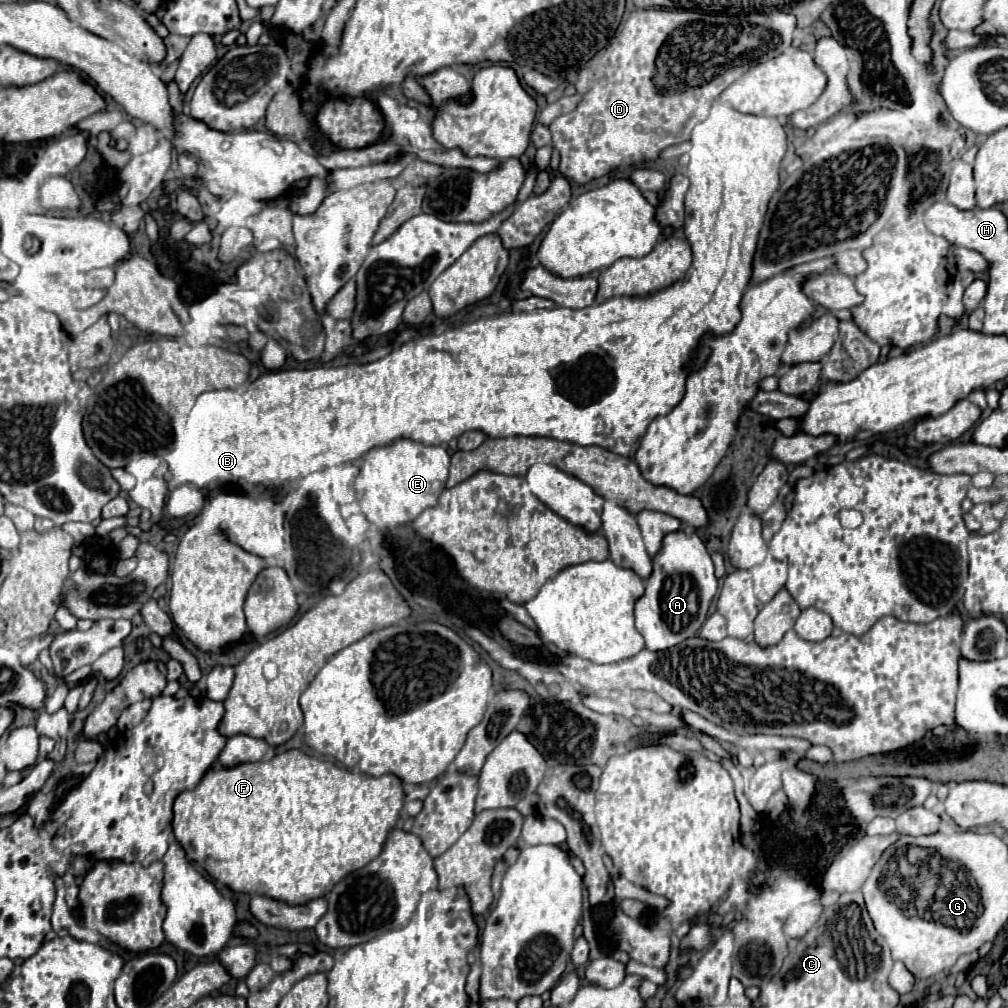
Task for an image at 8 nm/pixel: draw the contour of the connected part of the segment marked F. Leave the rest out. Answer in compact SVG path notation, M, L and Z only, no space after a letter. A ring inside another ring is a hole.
M292 749L270 761L244 763L232 769L212 767L196 789L184 791L176 799L172 827L188 859L232 891L266 895L286 905L306 905L326 897L340 879L380 855L388 833L400 819L402 805L404 789L396 775L370 777Z

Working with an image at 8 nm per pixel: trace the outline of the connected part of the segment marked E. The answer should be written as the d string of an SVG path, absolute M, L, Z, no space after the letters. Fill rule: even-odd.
M396 439L394 443L386 447L376 447L366 453L364 463L360 467L360 475L356 477L356 491L358 491L358 503L362 513L370 523L376 527L388 531L398 525L408 525L414 521L424 509L434 507L438 503L440 493L446 487L448 479L448 467L450 467L450 453L446 447L436 447L436 445L424 445L412 439Z

